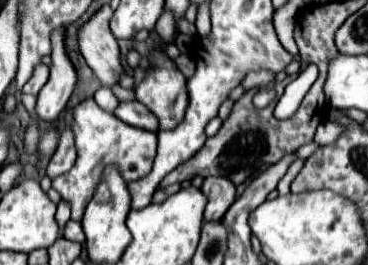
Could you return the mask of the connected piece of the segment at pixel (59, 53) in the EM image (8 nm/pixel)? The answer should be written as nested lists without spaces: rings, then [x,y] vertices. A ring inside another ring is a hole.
[[[55,30],[55,34],[51,36],[53,42],[53,64],[51,64],[51,76],[47,80],[47,84],[41,88],[37,104],[35,104],[35,112],[39,116],[41,124],[53,124],[59,114],[63,112],[73,86],[75,86],[75,70],[65,54],[65,46],[63,46],[63,30]]]

